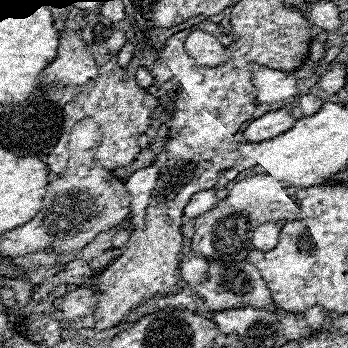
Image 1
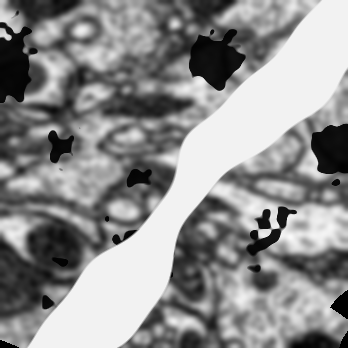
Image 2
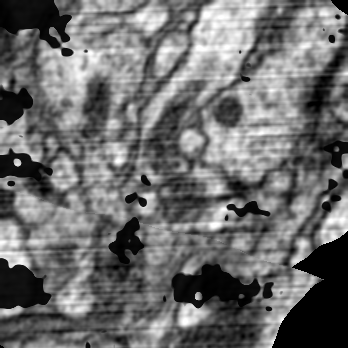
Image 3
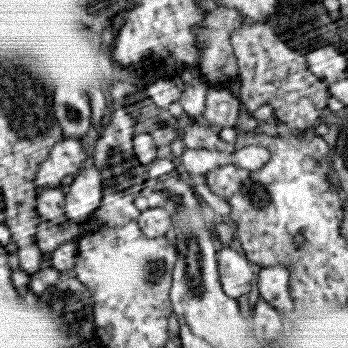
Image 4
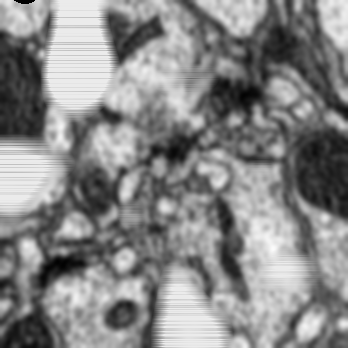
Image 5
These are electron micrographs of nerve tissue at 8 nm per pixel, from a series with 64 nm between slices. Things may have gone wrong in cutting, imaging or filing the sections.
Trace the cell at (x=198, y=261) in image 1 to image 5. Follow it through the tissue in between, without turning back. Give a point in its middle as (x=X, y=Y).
(x=130, y=186)

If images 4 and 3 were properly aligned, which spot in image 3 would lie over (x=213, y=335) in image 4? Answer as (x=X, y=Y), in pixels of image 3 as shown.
(x=231, y=23)

